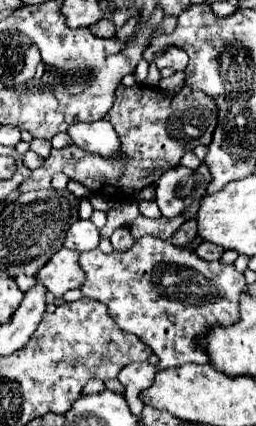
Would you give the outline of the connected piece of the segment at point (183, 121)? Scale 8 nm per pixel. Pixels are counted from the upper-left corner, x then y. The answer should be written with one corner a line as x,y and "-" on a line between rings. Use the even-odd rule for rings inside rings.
118,86
116,102
112,110
104,116
108,120
118,138
120,138
120,156
118,158
102,158
98,154
90,154
84,150
76,150
74,146
54,150
50,158
36,170
32,170
30,178
20,184
20,194
30,190
42,190
50,186
50,180
56,172
64,172
70,180
78,180
84,186
112,186
114,196
130,198
144,186
156,184
158,178
168,170
180,164
186,152
192,152
198,144
208,146
218,124
218,106
208,98
208,106
202,106
196,98
196,92
180,92
176,96
164,94
160,88
150,86
-
186,96
192,96
190,106

